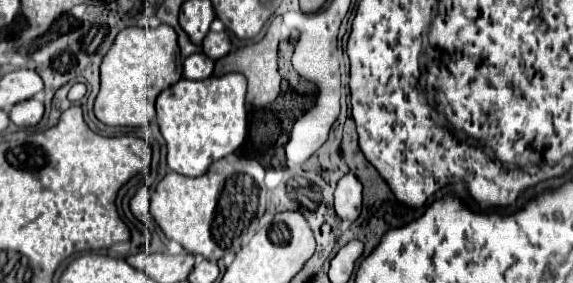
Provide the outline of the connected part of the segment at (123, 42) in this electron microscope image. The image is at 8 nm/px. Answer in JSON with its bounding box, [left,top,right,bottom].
[94,24,182,126]

